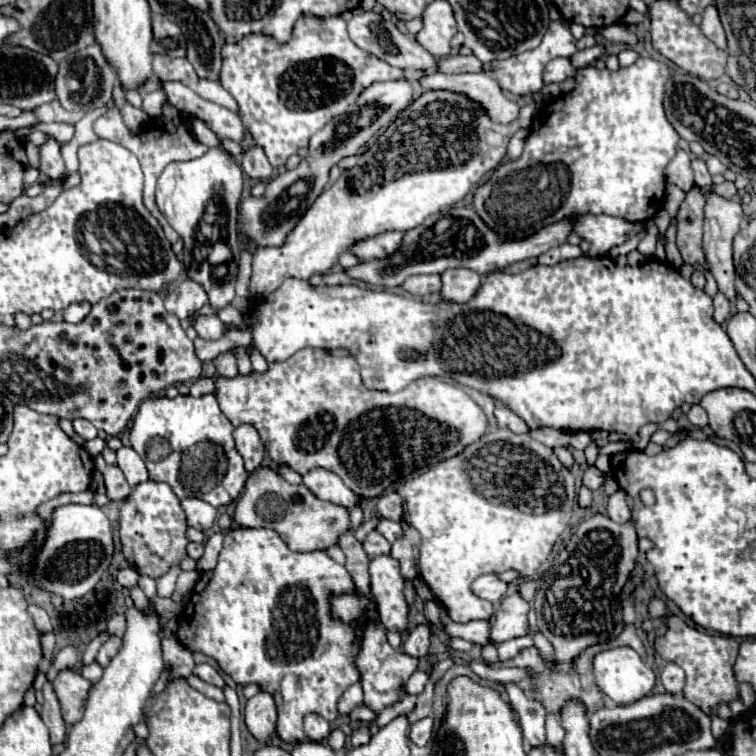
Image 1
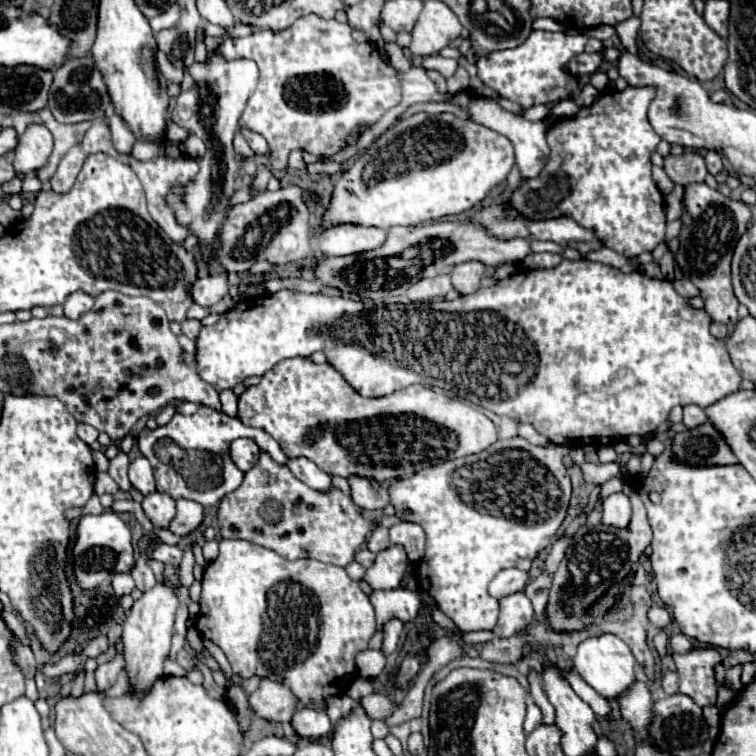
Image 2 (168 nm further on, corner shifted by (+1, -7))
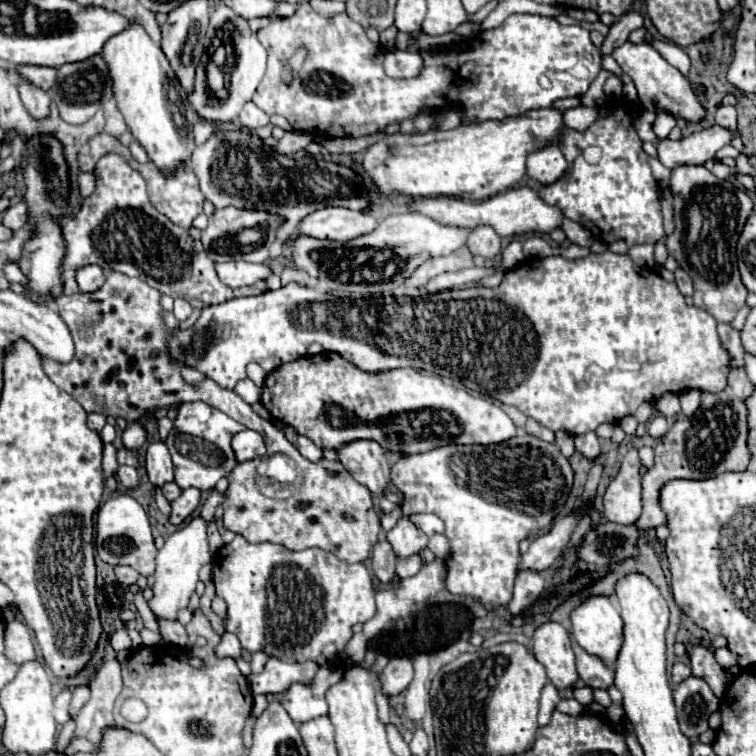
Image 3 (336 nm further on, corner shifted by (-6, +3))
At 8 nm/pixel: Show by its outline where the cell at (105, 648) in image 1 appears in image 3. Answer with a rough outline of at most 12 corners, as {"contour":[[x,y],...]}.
{"contour":[[117,660],[103,662],[91,698],[77,714],[75,736],[99,740],[113,726],[121,692]]}

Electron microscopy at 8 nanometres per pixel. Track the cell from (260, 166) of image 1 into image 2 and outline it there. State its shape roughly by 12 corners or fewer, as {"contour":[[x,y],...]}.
{"contour":[[240,128],[256,154],[266,154],[268,144],[258,132]]}

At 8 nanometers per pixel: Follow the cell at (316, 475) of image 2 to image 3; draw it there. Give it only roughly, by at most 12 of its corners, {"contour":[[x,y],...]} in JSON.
{"contour":[[285,426],[287,440],[315,462],[323,458],[321,452],[307,436],[297,434]]}

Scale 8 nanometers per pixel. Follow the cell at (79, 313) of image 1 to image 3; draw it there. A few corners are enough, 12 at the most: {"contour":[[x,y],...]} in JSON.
{"contour":[[95,264],[77,270],[81,292],[103,286],[105,274]]}

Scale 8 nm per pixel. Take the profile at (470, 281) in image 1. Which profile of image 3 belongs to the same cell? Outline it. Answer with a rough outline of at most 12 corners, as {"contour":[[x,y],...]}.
{"contour":[[477,226],[467,240],[473,256],[495,258],[501,238],[491,226]]}

